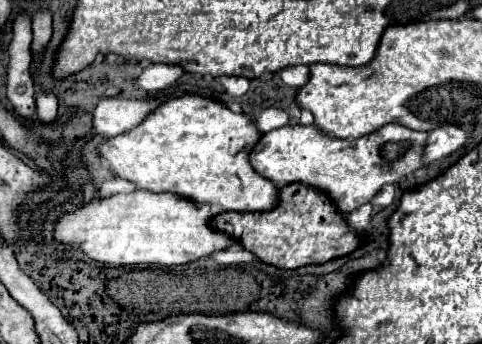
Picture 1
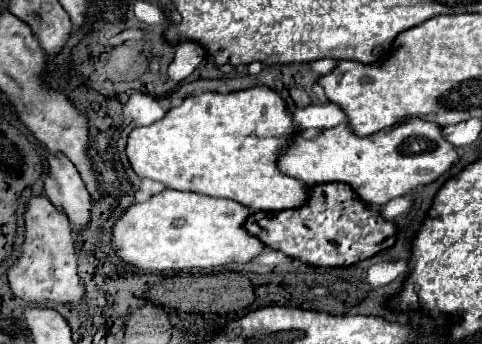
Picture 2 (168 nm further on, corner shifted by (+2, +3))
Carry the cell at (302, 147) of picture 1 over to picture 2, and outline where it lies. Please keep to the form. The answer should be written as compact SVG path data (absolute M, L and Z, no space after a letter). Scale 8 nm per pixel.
M410 119L406 123L378 131L370 137L358 137L348 125L338 125L332 129L302 129L296 139L298 139L296 145L290 145L288 149L284 149L284 155L278 159L278 167L286 175L296 177L306 185L320 185L320 183L334 183L334 181L348 183L364 203L376 209L386 205L394 197L406 195L408 191L420 185L434 183L458 159L458 151L452 143L446 141L442 127L432 125L432 121L424 121L424 119Z

